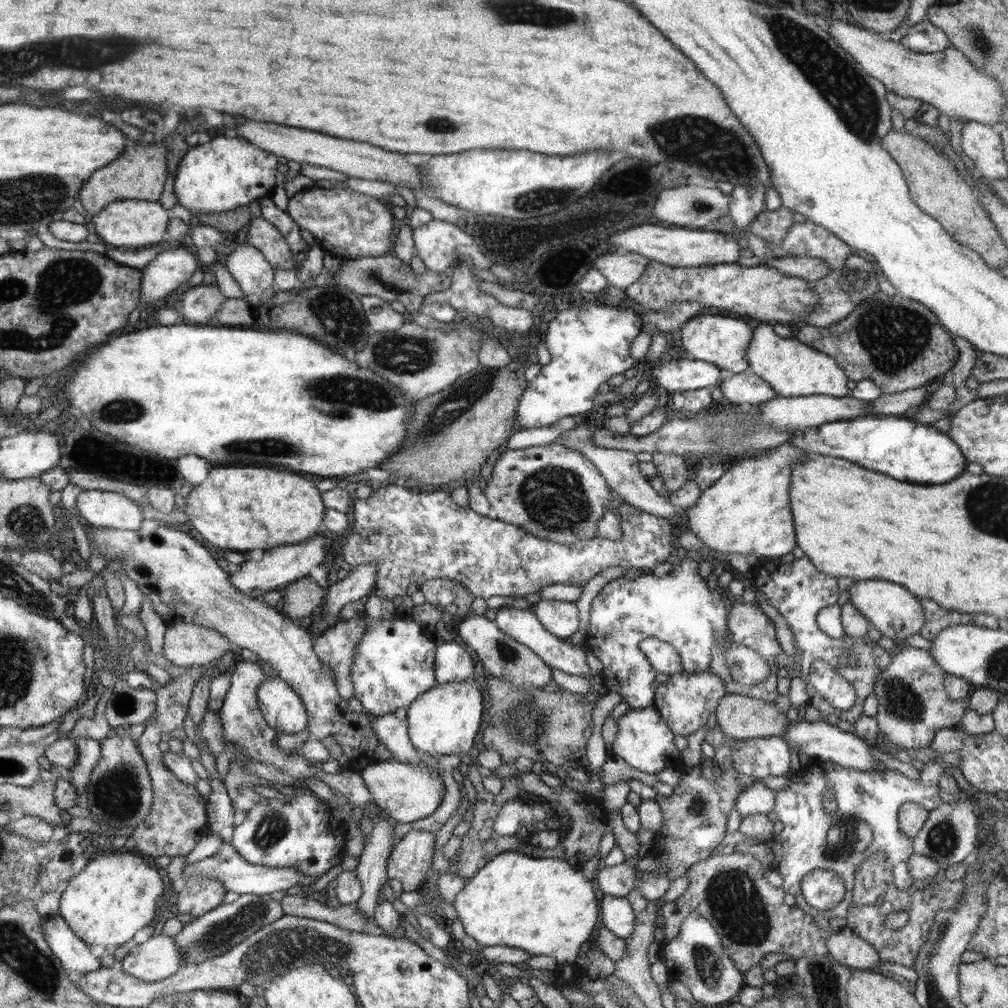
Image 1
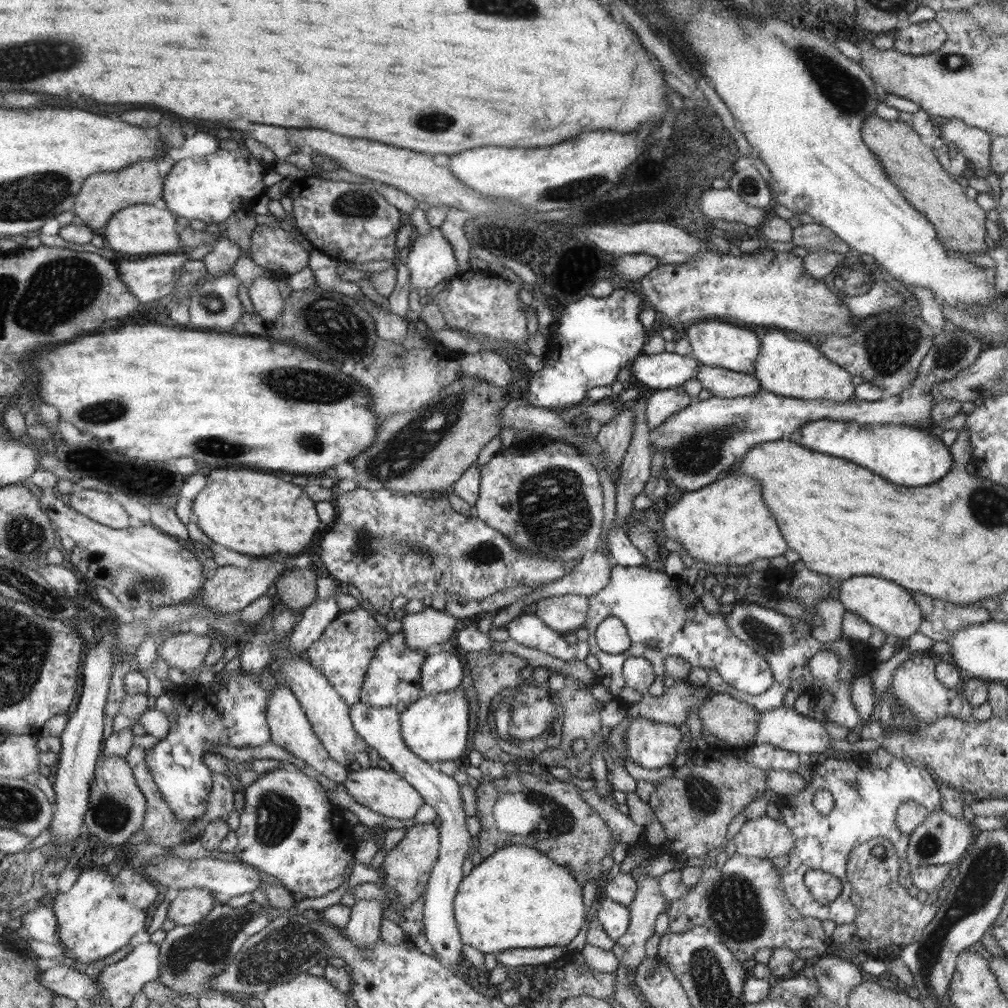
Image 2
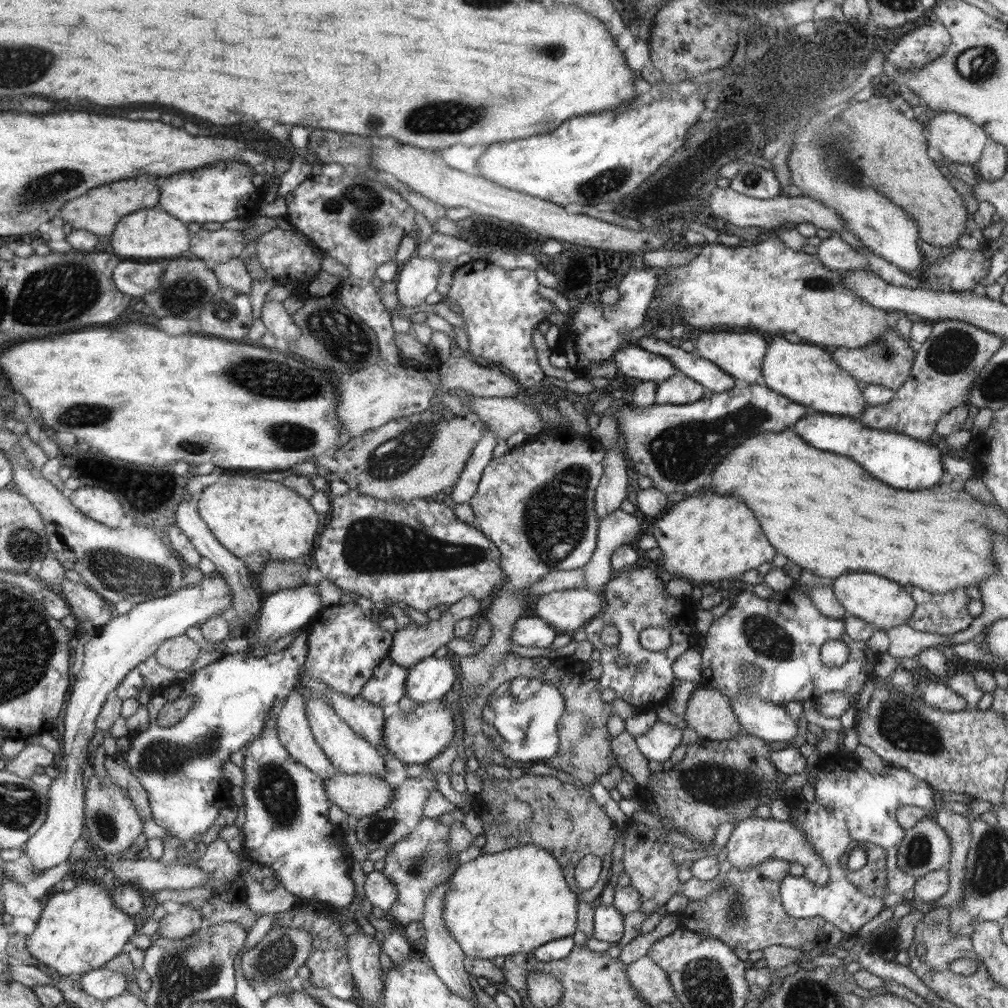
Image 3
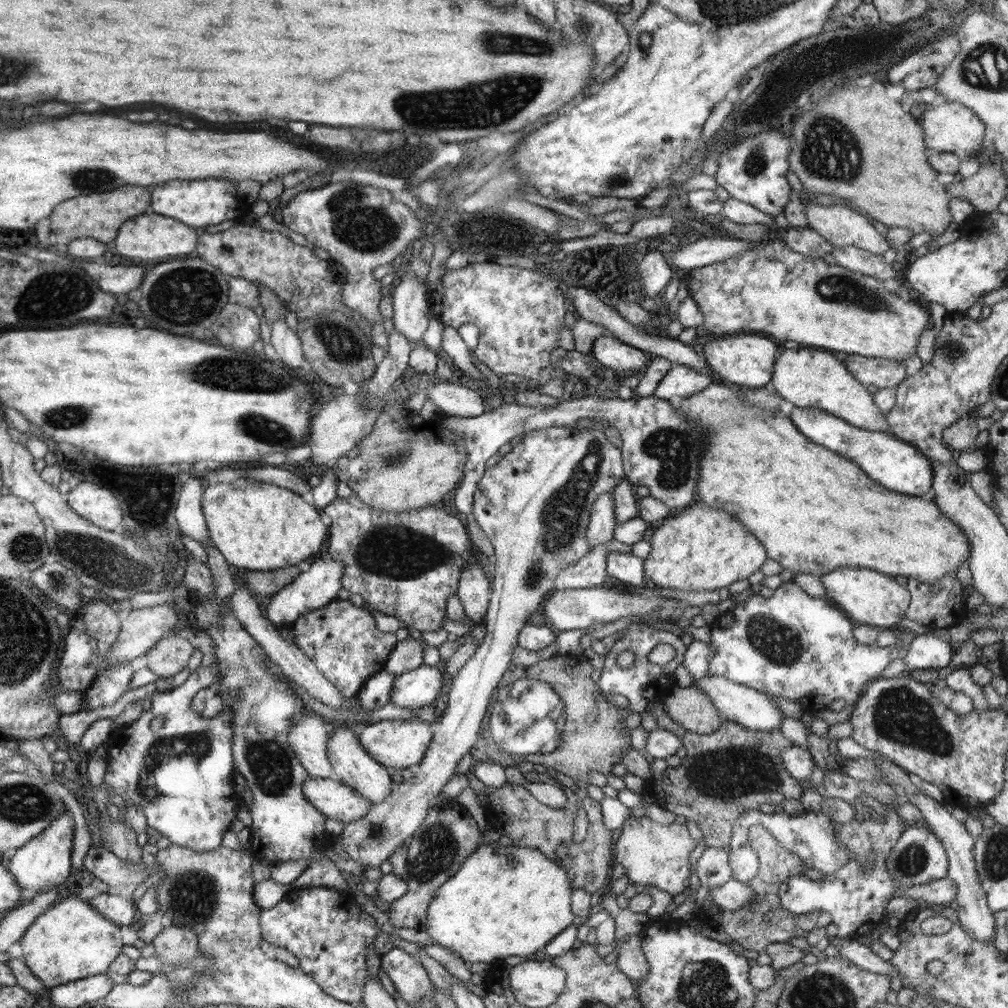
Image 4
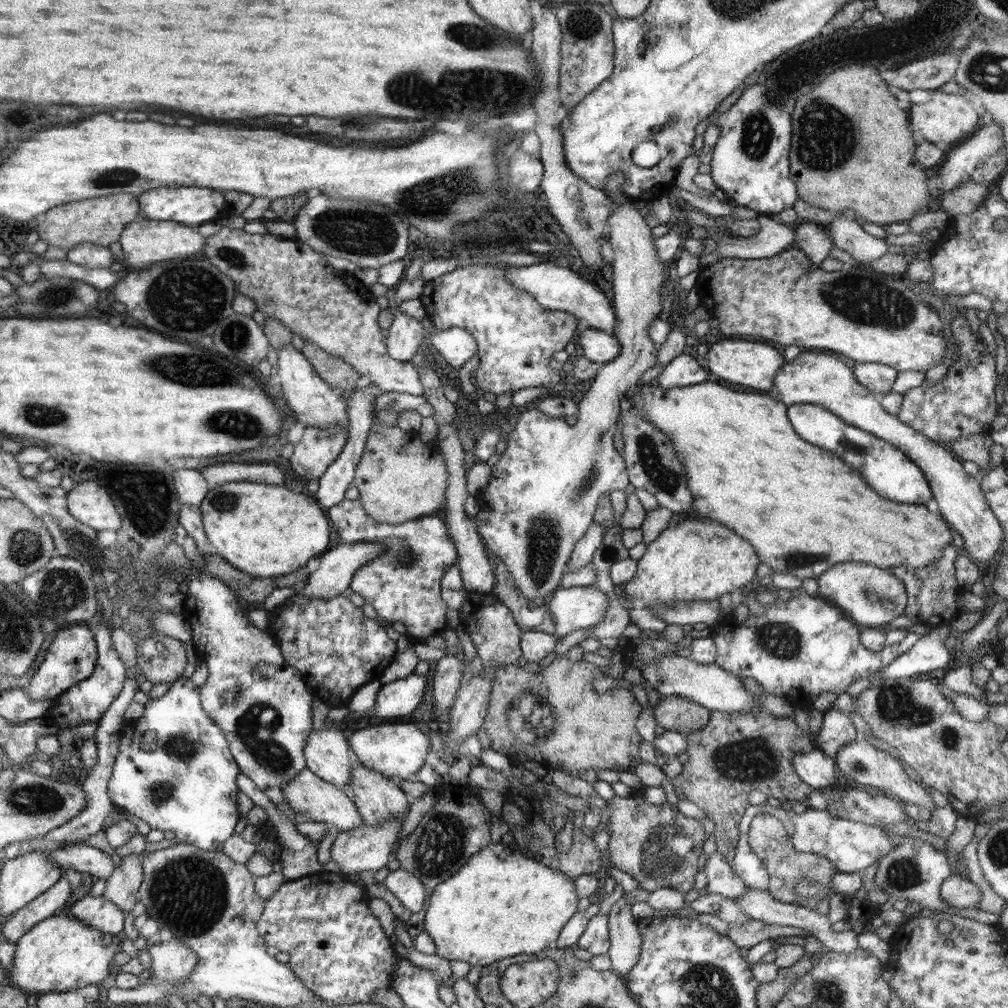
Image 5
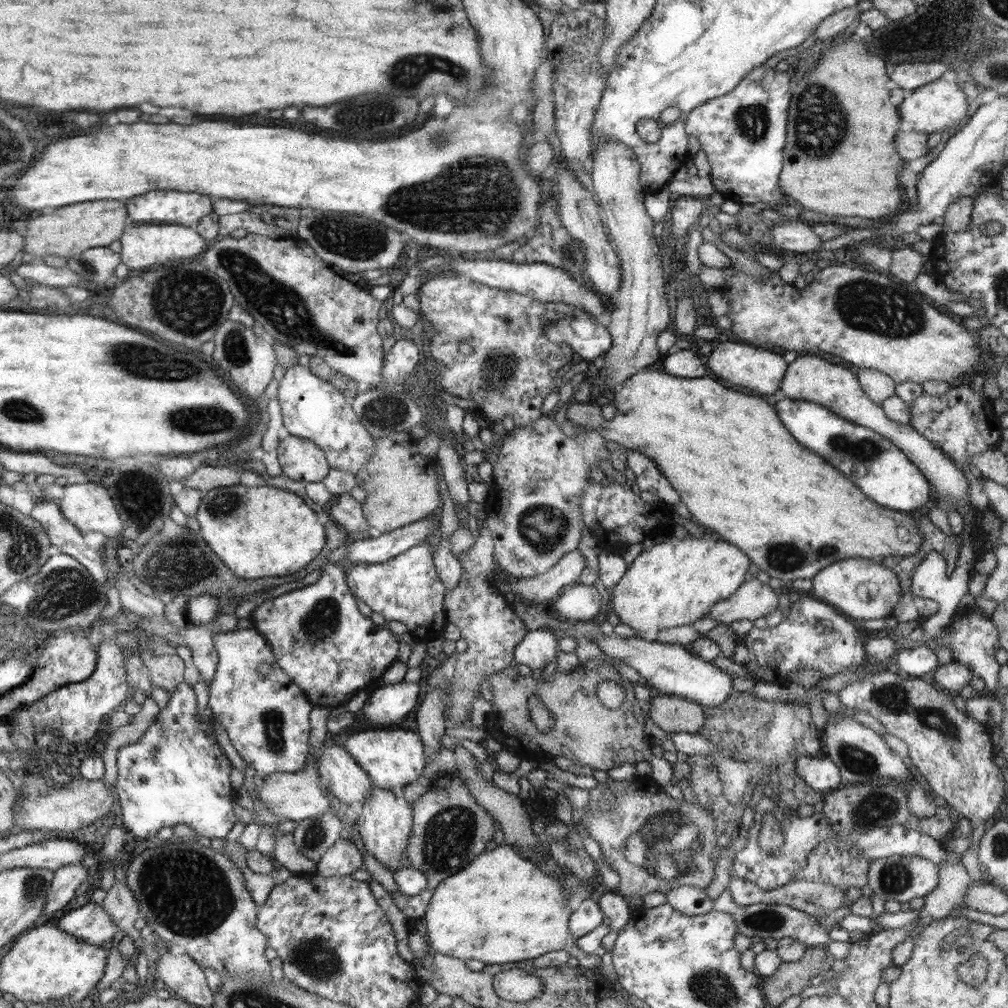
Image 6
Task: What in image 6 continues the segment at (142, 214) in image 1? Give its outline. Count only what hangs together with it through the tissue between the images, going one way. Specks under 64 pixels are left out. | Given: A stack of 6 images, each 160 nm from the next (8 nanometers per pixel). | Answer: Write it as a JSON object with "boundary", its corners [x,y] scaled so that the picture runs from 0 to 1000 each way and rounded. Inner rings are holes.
{"boundary":[[[131,221],[124,227],[118,239],[121,241],[121,262],[125,262],[130,268],[138,269],[145,269],[153,262],[160,263],[171,257],[190,257],[190,254],[204,248],[204,238],[198,231],[192,230],[190,225],[177,222]]]}

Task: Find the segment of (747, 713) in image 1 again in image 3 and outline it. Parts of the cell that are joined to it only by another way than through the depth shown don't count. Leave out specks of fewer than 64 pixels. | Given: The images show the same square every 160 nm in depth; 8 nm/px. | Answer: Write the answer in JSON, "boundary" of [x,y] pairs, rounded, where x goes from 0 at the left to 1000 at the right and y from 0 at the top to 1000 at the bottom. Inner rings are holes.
{"boundary":[[[692,681],[685,688],[679,714],[698,733],[722,734],[732,728],[742,728],[728,709],[725,692],[698,681]]]}

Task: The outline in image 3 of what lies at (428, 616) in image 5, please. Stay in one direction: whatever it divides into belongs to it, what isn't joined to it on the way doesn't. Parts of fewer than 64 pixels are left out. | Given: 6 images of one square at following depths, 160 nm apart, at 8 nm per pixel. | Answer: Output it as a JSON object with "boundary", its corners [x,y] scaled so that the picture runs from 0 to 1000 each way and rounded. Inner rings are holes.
{"boundary":[[[354,486],[328,492],[328,519],[319,526],[312,556],[319,571],[339,587],[368,595],[375,604],[386,598],[401,597],[405,602],[425,608],[435,599],[452,599],[462,591],[477,596],[502,579],[497,547],[475,523],[456,517],[450,507],[436,495],[383,498]]]}

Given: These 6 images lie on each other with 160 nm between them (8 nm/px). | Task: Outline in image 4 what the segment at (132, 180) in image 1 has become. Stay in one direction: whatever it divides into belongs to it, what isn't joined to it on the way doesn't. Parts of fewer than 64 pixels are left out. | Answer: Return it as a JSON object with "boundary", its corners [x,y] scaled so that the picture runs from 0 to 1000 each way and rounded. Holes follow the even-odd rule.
{"boundary":[[[151,185],[119,186],[109,190],[76,194],[67,198],[65,202],[58,202],[58,210],[50,214],[50,228],[63,243],[79,236],[89,236],[99,238],[108,244],[116,237],[119,225],[126,218],[152,210],[150,198]]]}

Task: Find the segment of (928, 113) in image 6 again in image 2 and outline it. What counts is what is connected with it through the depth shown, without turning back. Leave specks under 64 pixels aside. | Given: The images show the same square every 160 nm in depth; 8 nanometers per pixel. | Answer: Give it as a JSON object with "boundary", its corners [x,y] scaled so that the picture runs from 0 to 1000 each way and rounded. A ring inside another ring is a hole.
{"boundary":[[[953,118],[933,120],[932,125],[932,141],[937,141],[946,150],[953,151],[970,172],[981,172],[984,135],[980,131],[962,126]]]}

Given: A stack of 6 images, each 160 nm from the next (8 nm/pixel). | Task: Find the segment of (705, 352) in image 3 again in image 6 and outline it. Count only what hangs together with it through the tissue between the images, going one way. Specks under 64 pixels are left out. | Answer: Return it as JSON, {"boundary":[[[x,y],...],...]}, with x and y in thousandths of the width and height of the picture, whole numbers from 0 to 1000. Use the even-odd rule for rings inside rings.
{"boundary":[[[725,338],[709,339],[701,358],[704,369],[708,369],[720,379],[744,385],[752,391],[768,391],[774,386],[776,374],[780,371],[783,361],[776,357],[777,351],[772,353],[764,347],[754,347],[754,345],[746,342],[740,343],[740,341],[740,339],[728,341]]]}

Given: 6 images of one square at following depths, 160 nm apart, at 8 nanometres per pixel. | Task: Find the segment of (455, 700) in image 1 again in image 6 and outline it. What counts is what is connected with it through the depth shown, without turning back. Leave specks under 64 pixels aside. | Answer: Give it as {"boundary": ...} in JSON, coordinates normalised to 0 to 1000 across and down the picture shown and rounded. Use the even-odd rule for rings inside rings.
{"boundary":[[[398,720],[381,724],[363,724],[341,731],[341,742],[351,751],[375,782],[399,782],[418,772],[424,758],[422,739],[418,731]]]}

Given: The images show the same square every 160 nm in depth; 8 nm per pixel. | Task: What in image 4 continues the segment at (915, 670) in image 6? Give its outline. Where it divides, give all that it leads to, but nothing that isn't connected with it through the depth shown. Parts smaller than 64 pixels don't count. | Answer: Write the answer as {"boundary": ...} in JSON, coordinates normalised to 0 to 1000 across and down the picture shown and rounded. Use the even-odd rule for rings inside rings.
{"boundary":[[[917,629],[905,635],[899,645],[897,659],[899,667],[921,665],[922,663],[938,663],[943,658],[946,642],[929,629]]]}

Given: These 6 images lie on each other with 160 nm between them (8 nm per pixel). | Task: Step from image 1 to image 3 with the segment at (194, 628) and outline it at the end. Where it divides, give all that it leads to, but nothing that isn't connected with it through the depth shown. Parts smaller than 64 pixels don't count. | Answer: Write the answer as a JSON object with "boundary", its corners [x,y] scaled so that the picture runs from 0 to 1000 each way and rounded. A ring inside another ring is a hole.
{"boundary":[[[182,630],[165,635],[160,643],[157,643],[154,653],[159,661],[177,667],[188,665],[198,654],[199,647],[200,644],[192,635]]]}

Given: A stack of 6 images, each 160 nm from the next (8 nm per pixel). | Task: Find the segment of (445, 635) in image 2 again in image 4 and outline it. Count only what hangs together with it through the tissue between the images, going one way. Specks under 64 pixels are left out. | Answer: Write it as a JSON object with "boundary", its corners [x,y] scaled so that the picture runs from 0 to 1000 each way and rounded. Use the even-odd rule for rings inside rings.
{"boundary":[[[466,559],[458,568],[453,590],[460,608],[468,617],[478,617],[482,610],[487,590],[484,574],[476,559]],[[407,631],[400,637],[395,637],[383,655],[383,665],[394,672],[400,667],[419,661],[423,640],[420,635],[411,634]]]}

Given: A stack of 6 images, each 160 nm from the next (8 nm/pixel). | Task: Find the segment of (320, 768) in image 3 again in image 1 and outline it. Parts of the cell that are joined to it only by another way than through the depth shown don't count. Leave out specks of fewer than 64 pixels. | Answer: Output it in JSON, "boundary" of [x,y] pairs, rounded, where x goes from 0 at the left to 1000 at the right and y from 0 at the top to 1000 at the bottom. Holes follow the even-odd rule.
{"boundary":[[[277,671],[263,675],[255,683],[259,707],[272,723],[294,728],[307,721],[307,708],[299,689]]]}

